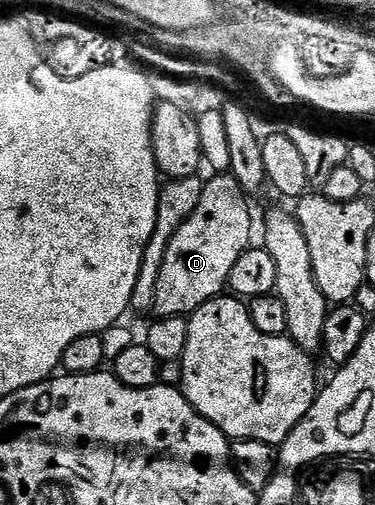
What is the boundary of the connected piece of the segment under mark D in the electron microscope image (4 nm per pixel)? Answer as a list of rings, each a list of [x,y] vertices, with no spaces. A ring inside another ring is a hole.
[[[221,171],[205,181],[199,207],[191,211],[191,215],[185,220],[183,227],[175,231],[167,247],[167,255],[163,259],[163,271],[159,271],[159,287],[155,287],[153,313],[157,317],[191,315],[199,307],[203,307],[203,303],[213,301],[226,292],[231,267],[235,267],[239,255],[243,255],[243,251],[250,248],[252,242],[249,240],[253,237],[253,217],[249,214],[248,203],[250,204],[247,194],[241,184],[234,179],[232,172]]]

